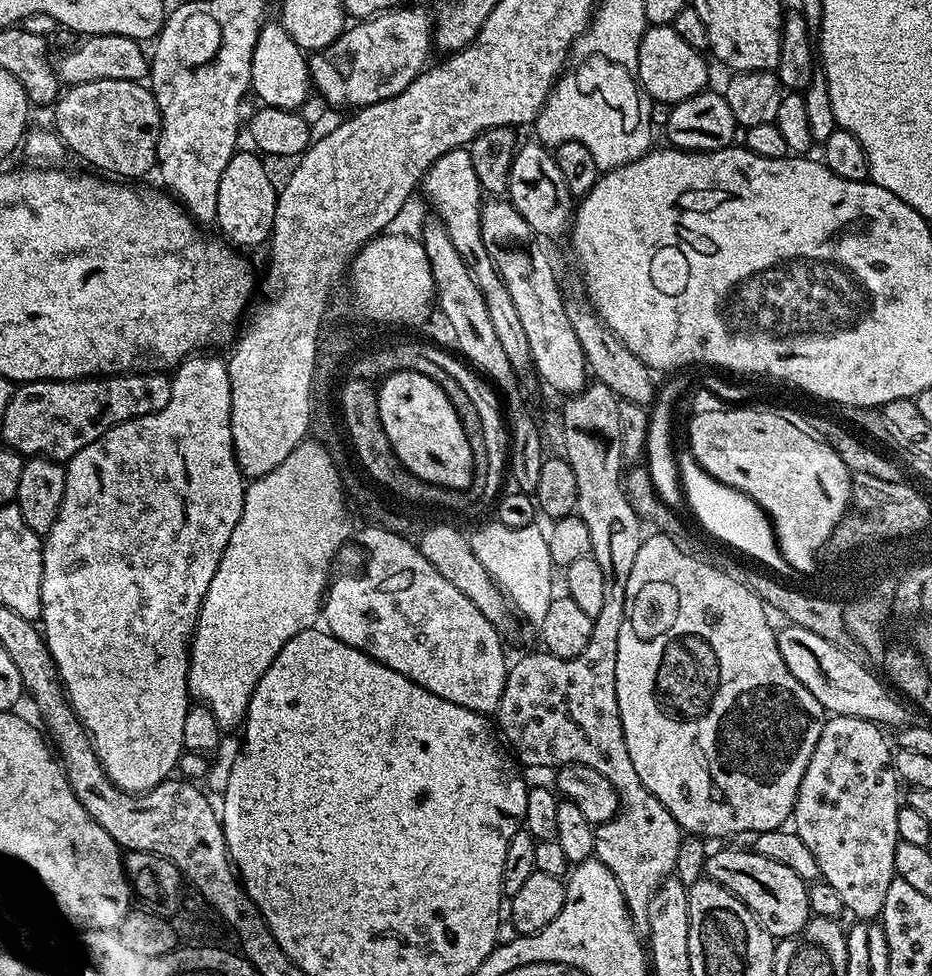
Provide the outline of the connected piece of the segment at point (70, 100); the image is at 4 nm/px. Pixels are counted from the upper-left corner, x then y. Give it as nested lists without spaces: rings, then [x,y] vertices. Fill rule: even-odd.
[[[125,80],[73,84],[57,99],[54,111],[54,131],[63,140],[65,149],[71,155],[73,152],[81,156],[86,163],[101,168],[96,169],[101,173],[132,178],[128,176],[144,176],[156,168],[160,107],[156,105],[151,87]]]

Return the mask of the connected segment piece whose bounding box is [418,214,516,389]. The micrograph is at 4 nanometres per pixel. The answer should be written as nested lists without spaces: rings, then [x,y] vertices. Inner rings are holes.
[[[428,214],[420,228],[418,239],[424,245],[426,256],[430,258],[438,308],[440,304],[440,312],[456,339],[455,351],[477,373],[487,377],[497,389],[512,388],[512,375],[516,373],[514,366],[510,366],[510,358],[506,358],[506,353],[502,351],[502,342],[498,342],[498,334],[490,322],[490,313],[486,311],[486,298],[482,298],[482,290],[478,290],[462,254],[454,250],[454,242],[450,242],[450,234],[443,220],[435,214]]]

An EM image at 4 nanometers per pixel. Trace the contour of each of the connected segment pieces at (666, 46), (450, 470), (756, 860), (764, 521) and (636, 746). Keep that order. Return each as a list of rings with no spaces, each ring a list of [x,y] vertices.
[[[667,24],[650,26],[644,32],[644,37],[638,50],[638,78],[645,92],[653,101],[660,101],[670,105],[682,102],[694,94],[705,91],[708,84],[708,64],[704,61],[705,53],[699,48],[689,46],[683,38],[678,38],[678,34]]]
[[[392,370],[375,389],[378,415],[394,454],[410,474],[442,488],[468,490],[472,486],[473,456],[468,434],[446,394],[426,374]]]
[[[724,848],[705,862],[703,875],[738,897],[754,914],[756,921],[774,938],[797,936],[812,916],[808,901],[809,885],[805,880],[798,878],[794,870],[782,866],[782,862],[770,862],[770,858],[762,858],[762,854],[757,852]]]
[[[695,462],[679,465],[680,482],[684,491],[685,505],[690,508],[699,524],[725,547],[744,553],[760,563],[774,569],[787,569],[787,564],[776,543],[772,521],[763,510],[744,492],[728,487],[722,481],[706,474],[700,464]]]
[[[645,535],[641,539],[638,558],[634,558],[630,578],[626,582],[622,634],[618,634],[616,693],[622,734],[626,738],[626,750],[630,750],[630,762],[634,762],[634,770],[638,770],[642,786],[646,786],[646,790],[650,790],[650,794],[654,794],[654,798],[658,798],[658,802],[670,810],[685,833],[693,832],[696,836],[740,836],[743,832],[755,834],[783,828],[792,820],[802,774],[806,774],[806,766],[810,766],[810,754],[814,754],[814,746],[818,746],[818,734],[822,734],[826,719],[822,702],[818,702],[818,698],[814,698],[814,694],[810,694],[810,690],[806,690],[806,686],[802,686],[802,682],[790,674],[786,662],[782,662],[776,641],[777,629],[772,628],[768,621],[769,609],[743,580],[734,581],[713,566],[684,554],[668,536],[653,535]]]

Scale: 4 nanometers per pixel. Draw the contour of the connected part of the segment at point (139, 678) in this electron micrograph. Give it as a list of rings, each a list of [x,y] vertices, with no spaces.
[[[193,354],[187,360],[182,361],[175,369],[174,375],[171,377],[172,393],[170,394],[170,402],[165,408],[158,410],[154,414],[146,414],[145,416],[139,416],[133,420],[116,424],[110,430],[103,432],[94,442],[90,442],[90,446],[78,450],[78,454],[74,454],[71,460],[67,461],[66,490],[62,498],[62,506],[58,510],[58,518],[54,522],[54,526],[42,540],[44,557],[42,558],[42,614],[40,615],[40,620],[42,621],[44,643],[47,644],[48,652],[56,664],[56,671],[60,673],[60,680],[68,701],[73,710],[76,711],[76,716],[83,722],[84,731],[88,733],[91,739],[101,766],[104,767],[113,784],[118,785],[127,792],[149,792],[154,786],[158,786],[175,773],[172,771],[175,770],[176,763],[180,760],[180,755],[185,755],[186,749],[184,747],[184,739],[182,738],[182,725],[186,722],[186,714],[190,707],[190,693],[188,690],[190,645],[192,637],[196,635],[196,623],[200,617],[202,602],[206,598],[206,590],[210,590],[210,578],[214,578],[214,574],[218,570],[218,562],[226,550],[226,542],[230,542],[230,534],[234,534],[234,526],[244,509],[246,477],[240,472],[236,455],[232,449],[232,435],[230,434],[230,378],[228,377],[228,365],[223,359],[219,360],[216,356],[204,355],[208,354]]]

